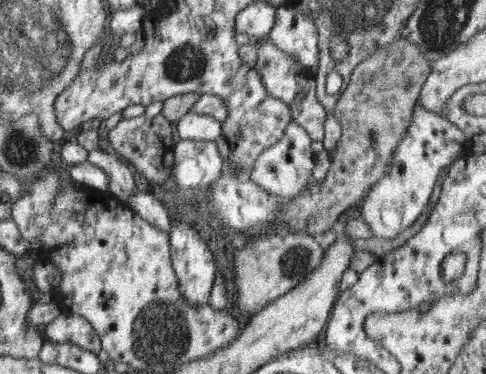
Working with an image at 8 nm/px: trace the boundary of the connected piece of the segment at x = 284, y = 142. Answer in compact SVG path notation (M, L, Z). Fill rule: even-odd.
M293 121L289 124L283 138L269 148L268 152L261 151L255 159L249 180L258 184L263 190L282 198L295 197L307 189L312 183L313 167L316 165L316 154L312 149L311 137L305 129Z

